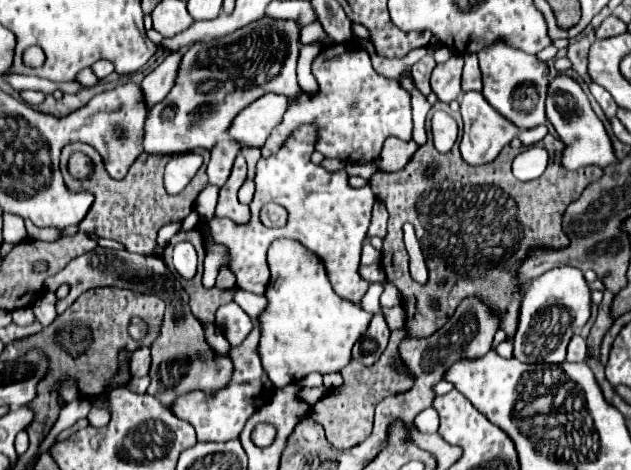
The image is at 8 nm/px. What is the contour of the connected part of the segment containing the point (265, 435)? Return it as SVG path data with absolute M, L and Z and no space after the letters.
M270 423L260 425L260 447L268 447L270 441L274 441L274 437L276 437L274 425L270 425Z

